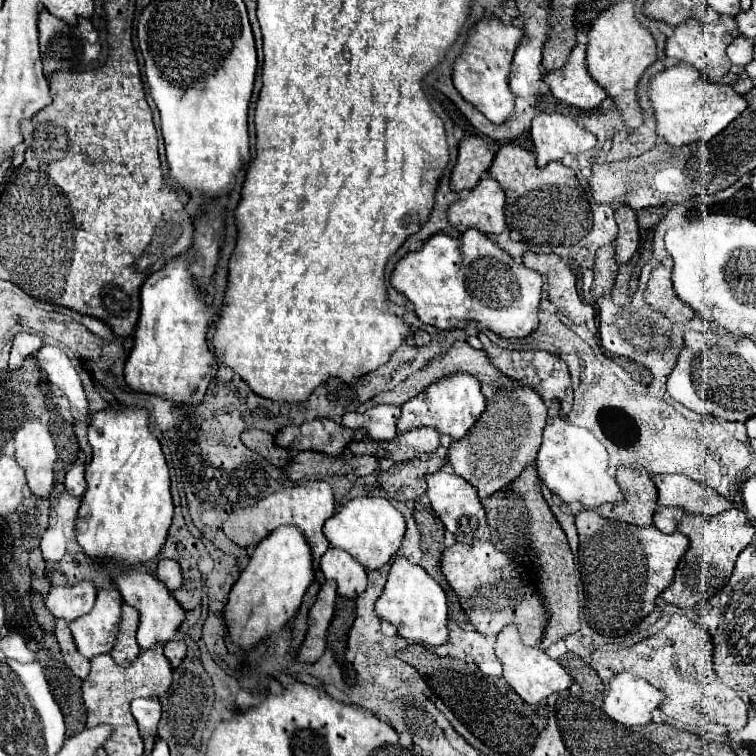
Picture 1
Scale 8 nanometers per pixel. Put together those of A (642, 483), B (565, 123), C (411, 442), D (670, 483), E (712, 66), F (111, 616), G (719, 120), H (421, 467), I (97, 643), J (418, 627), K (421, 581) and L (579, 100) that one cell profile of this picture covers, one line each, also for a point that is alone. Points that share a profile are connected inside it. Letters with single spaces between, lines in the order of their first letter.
A
B
C
D
E
F I
G
H
J K
L

